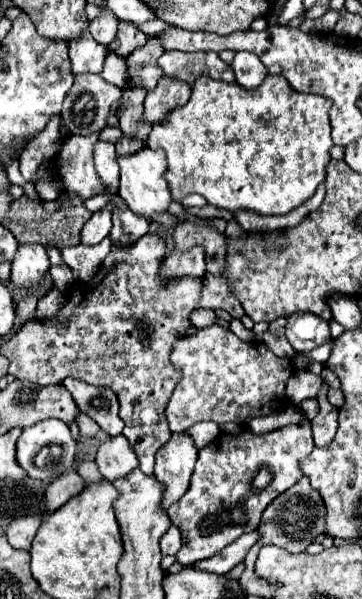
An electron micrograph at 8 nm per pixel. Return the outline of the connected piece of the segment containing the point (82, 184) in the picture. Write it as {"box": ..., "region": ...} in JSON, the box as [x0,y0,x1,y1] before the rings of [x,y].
{"box":[54,136,104,200],"region":[[[70,136],[62,142],[58,152],[58,164],[54,166],[64,188],[76,192],[82,200],[88,200],[104,190],[92,162],[92,150],[98,136]]]}

